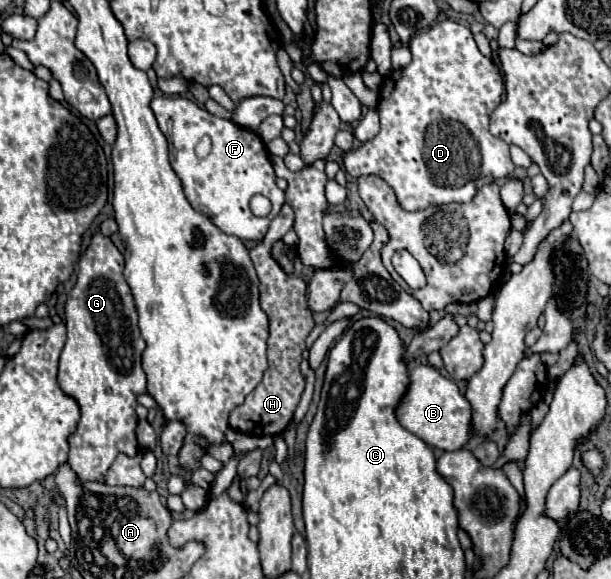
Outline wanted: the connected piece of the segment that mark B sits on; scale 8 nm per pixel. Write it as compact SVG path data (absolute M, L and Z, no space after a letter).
M417 366L409 374L409 378L411 378L409 390L397 410L399 422L429 446L435 446L439 450L463 448L473 434L473 426L471 426L473 408L467 402L467 398L461 394L459 386L453 380L439 374L433 366Z

